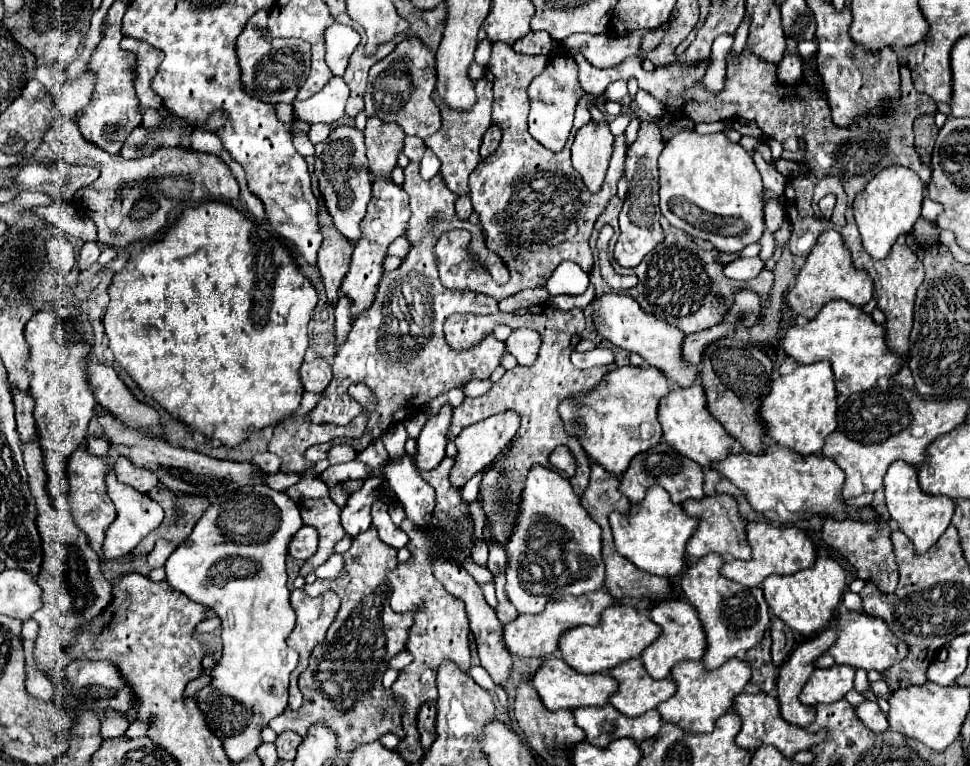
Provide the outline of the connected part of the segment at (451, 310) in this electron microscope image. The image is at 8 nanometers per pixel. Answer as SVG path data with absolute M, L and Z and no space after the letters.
M410 163L406 169L404 169L404 175L406 175L406 183L404 183L404 191L410 195L410 211L412 211L412 217L410 217L410 221L408 221L408 231L404 233L408 239L410 239L410 243L412 243L412 249L410 249L410 253L408 253L408 257L404 259L404 263L402 263L402 267L400 269L396 269L396 271L390 271L390 273L386 273L384 275L384 279L382 279L382 283L380 283L380 287L378 287L378 295L376 295L376 301L374 301L374 305L368 309L368 311L364 311L364 313L360 313L354 321L352 321L352 331L346 335L346 341L336 349L336 355L334 355L334 363L332 363L332 381L330 381L330 385L324 389L324 393L322 393L322 399L318 401L318 405L310 411L310 415L308 415L308 421L312 421L312 423L336 423L336 425L348 425L360 411L362 411L362 407L360 407L360 403L358 401L354 401L350 395L348 395L348 387L350 387L350 383L354 383L354 381L362 381L362 383L368 383L368 387L376 393L376 397L378 397L378 409L376 409L376 413L372 413L372 417L369 418L368 424L370 424L370 428L367 428L369 432L369 436L363 436L363 440L358 440L358 451L363 451L372 441L379 438L384 431L388 431L388 427L392 425L392 423L396 423L396 421L404 421L410 413L416 413L416 411L420 411L426 403L430 403L434 397L438 397L440 393L444 393L444 391L448 391L448 389L459 388L462 383L466 383L468 379L488 379L490 377L490 373L498 367L498 361L500 361L500 357L506 353L506 345L502 343L502 341L498 341L492 333L490 335L486 335L486 339L482 339L478 345L474 345L472 347L472 351L454 351L448 343L446 343L446 339L444 339L444 331L442 331L442 325L444 325L444 321L450 317L450 315L454 315L454 313L474 313L474 315L490 315L490 313L496 313L498 311L498 301L494 299L494 297L488 297L488 295L482 295L482 293L474 293L474 291L450 291L450 289L446 289L442 283L440 283L440 277L438 277L438 263L436 263L436 255L434 255L434 245L438 243L438 239L440 239L440 235L442 233L446 233L446 231L450 231L450 229L466 229L466 231L470 231L472 233L472 243L470 243L470 249L478 249L478 259L484 263L484 267L490 271L490 275L492 275L492 279L498 283L498 285L504 285L506 281L508 281L508 269L506 269L506 265L502 263L502 259L494 253L494 251L490 251L488 247L486 247L486 243L484 243L484 233L482 233L482 229L480 227L476 227L476 225L472 225L470 221L464 221L464 219L458 219L458 215L456 215L456 211L454 211L454 203L456 203L456 199L458 199L458 195L452 195L452 191L448 191L448 187L444 187L444 181L440 179L440 175L436 175L434 179L430 179L430 181L424 181L422 177L420 177L420 163Z

